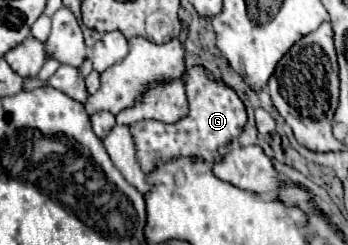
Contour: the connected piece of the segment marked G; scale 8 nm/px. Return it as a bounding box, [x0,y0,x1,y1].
[130,66,248,172]

